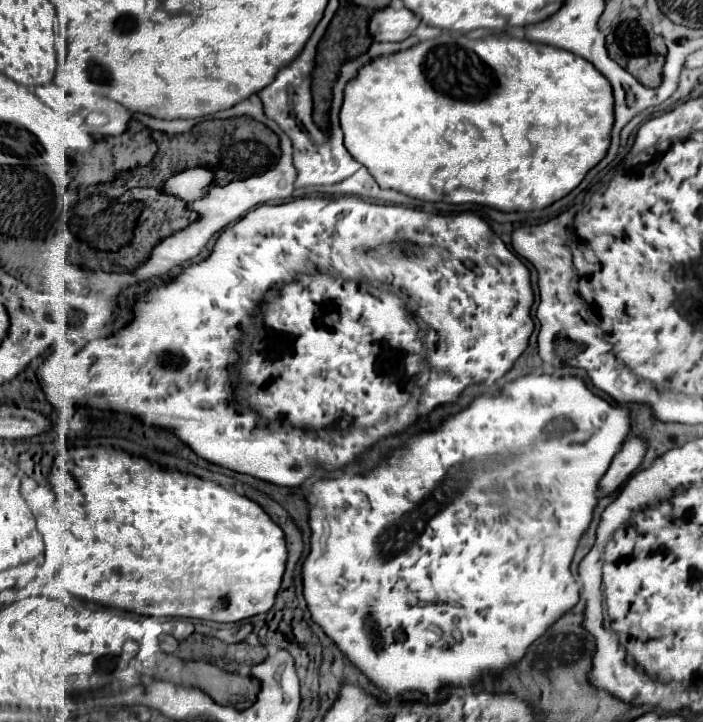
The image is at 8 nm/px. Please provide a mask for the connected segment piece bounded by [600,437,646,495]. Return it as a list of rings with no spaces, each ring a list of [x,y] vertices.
[[[630,437],[622,449],[616,453],[612,459],[612,465],[600,479],[600,495],[612,495],[624,479],[642,463],[642,457],[646,453],[646,443],[640,441],[638,437]]]

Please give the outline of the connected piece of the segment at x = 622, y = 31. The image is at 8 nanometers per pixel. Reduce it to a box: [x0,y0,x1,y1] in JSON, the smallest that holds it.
[608,13,666,87]

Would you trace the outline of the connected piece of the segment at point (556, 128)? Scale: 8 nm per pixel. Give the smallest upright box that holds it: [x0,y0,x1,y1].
[340,33,614,211]

